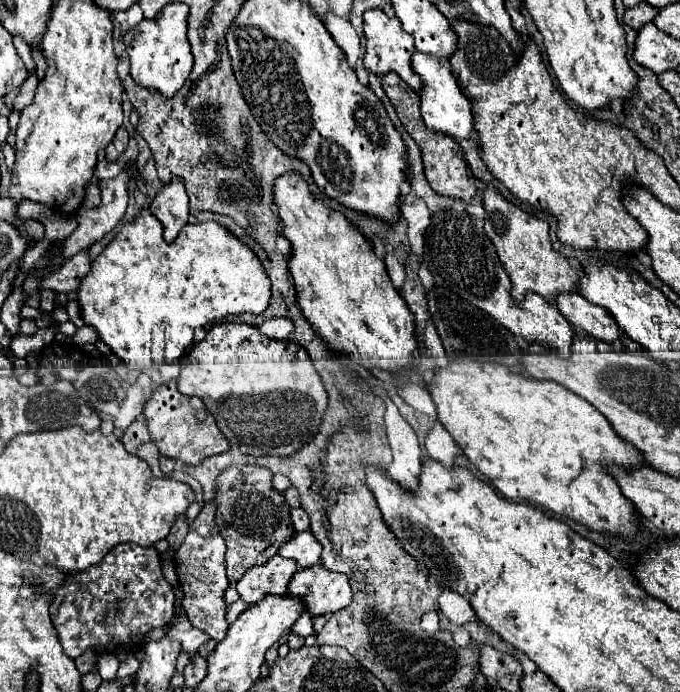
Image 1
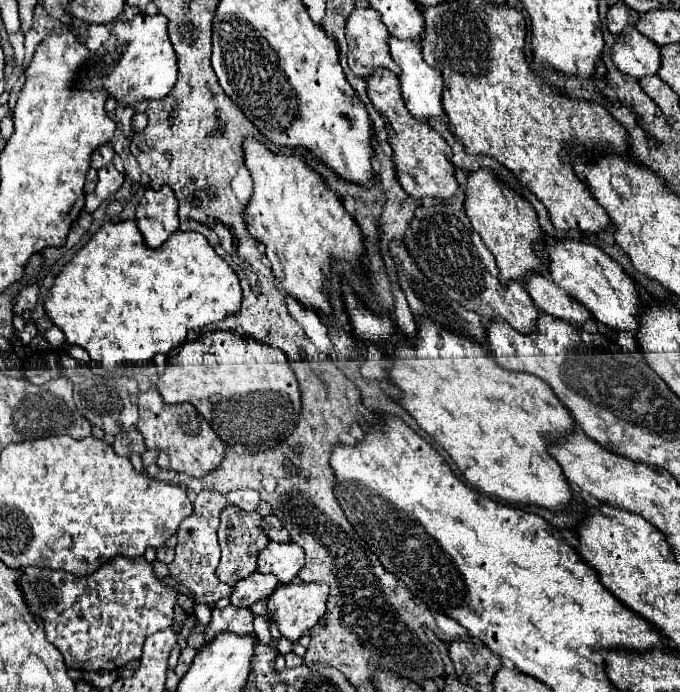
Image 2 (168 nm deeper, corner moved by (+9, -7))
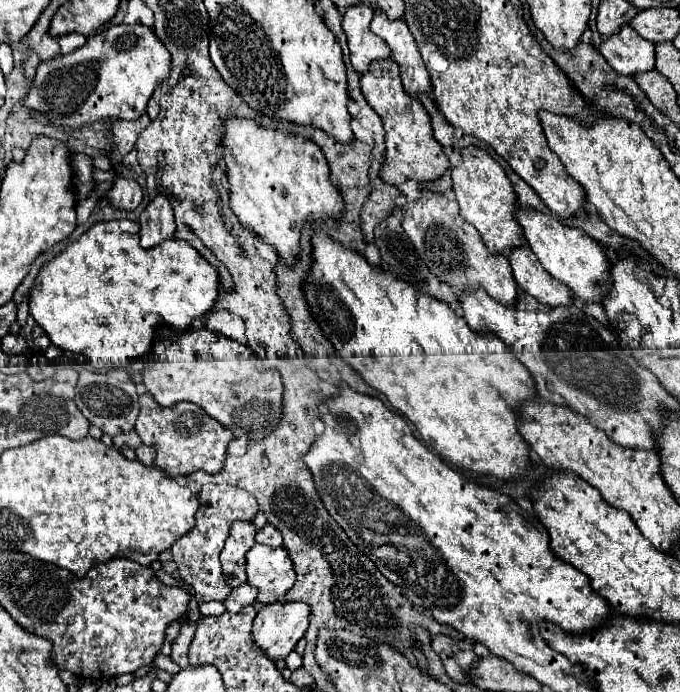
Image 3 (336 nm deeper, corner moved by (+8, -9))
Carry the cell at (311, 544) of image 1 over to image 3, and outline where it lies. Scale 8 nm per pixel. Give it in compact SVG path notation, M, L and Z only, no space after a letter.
M255 543L247 553L247 583L259 589L259 603L279 601L295 583L295 569L283 547Z

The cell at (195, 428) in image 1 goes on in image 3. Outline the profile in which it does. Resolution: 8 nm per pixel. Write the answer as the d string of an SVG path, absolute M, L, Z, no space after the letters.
M149 393L139 395L139 405L141 405L141 413L137 417L135 431L137 431L137 435L141 437L141 441L145 445L155 447L155 451L157 451L155 465L159 469L163 469L169 477L183 477L183 475L189 475L189 473L199 471L199 469L203 469L207 473L219 473L223 469L227 445L231 443L233 435L219 421L215 421L213 417L209 417L201 407L197 407L195 403L177 403L173 407L161 407Z

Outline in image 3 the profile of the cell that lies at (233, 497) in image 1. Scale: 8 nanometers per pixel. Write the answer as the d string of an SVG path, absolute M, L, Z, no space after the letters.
M235 521L229 529L229 537L221 551L223 577L229 587L239 587L247 583L245 553L255 545L255 533L257 527L253 525L253 521Z

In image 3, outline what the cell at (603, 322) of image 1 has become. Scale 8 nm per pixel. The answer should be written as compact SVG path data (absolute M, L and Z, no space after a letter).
M527 245L513 249L509 261L513 277L523 293L535 297L547 307L567 307L571 303L571 291L541 267L535 253Z

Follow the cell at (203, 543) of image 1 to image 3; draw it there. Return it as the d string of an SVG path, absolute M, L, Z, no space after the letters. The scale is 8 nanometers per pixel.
M217 483L203 485L203 489L199 493L199 501L201 501L201 507L195 515L195 527L173 543L171 553L173 553L173 559L177 563L179 577L193 587L195 599L199 603L203 603L203 601L225 601L231 587L225 585L225 579L221 577L219 553L221 553L223 543L229 535L229 525L237 519L251 521L257 515L259 507L257 507L257 501L251 493L241 491L239 487L217 485Z

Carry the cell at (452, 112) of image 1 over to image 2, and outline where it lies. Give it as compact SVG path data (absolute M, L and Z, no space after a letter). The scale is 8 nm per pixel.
M388 37L388 47L392 53L392 59L400 65L400 85L402 85L402 97L406 103L406 109L416 117L416 119L428 119L428 117L442 117L442 77L440 71L432 69L424 59L418 41L408 41L408 39L396 39Z

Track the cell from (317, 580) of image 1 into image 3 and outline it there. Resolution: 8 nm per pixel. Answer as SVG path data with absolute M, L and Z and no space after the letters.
M277 601L273 605L263 605L253 621L253 639L273 661L287 657L305 635L309 615L311 607L301 601Z

